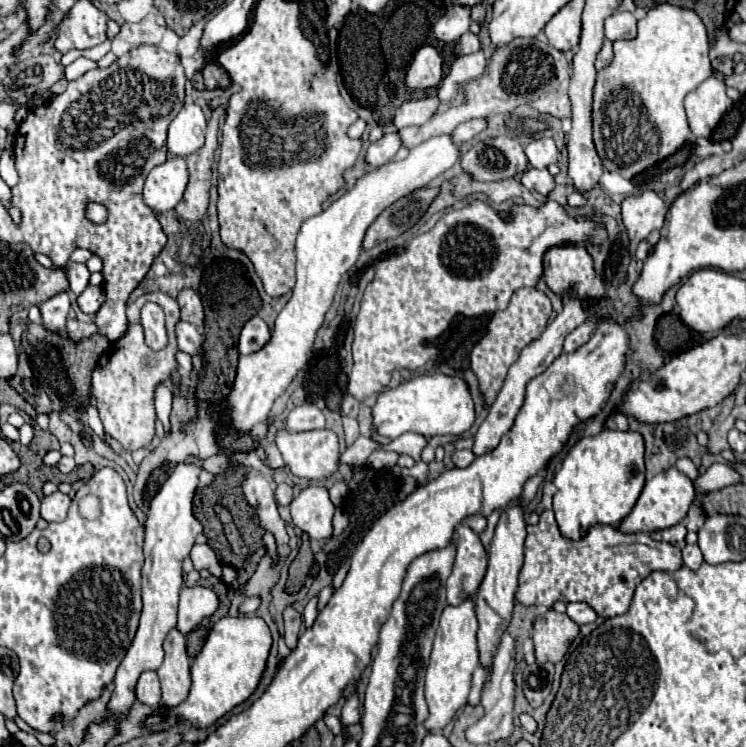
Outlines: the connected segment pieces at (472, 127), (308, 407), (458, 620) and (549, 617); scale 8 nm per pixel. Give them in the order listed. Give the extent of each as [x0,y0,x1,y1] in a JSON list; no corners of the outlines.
[[450,120,486,144],[286,404,324,432],[424,600,478,730],[532,610,578,662]]

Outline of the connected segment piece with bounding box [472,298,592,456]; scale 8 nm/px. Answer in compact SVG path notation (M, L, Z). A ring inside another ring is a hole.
M568 298L568 300L564 300L564 310L546 326L546 330L542 332L542 336L536 338L534 342L530 342L530 344L522 350L520 358L510 366L508 376L506 376L506 382L504 382L500 394L496 396L496 400L494 400L494 404L492 404L492 408L490 408L488 418L484 420L484 424L482 424L482 426L478 428L478 432L476 432L474 448L472 448L476 456L486 454L488 450L492 450L492 448L498 446L500 438L512 428L514 418L516 418L518 410L520 410L522 404L524 404L524 390L526 390L526 384L528 384L534 376L542 374L542 372L554 362L554 358L562 354L562 344L564 344L566 334L572 332L576 326L580 326L580 324L582 324L584 320L588 320L588 318L592 318L592 310L586 308L586 306L584 306L580 300L576 300L576 298Z

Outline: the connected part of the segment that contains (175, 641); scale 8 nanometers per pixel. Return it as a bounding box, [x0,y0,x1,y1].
[156,628,190,708]

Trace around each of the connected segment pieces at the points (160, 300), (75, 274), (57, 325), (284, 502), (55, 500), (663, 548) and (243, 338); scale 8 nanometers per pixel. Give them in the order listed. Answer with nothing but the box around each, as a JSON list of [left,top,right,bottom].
[[92,292,180,452],[64,262,90,296],[40,292,70,336],[276,484,292,506],[40,492,70,522],[516,510,680,616],[238,316,270,354]]

